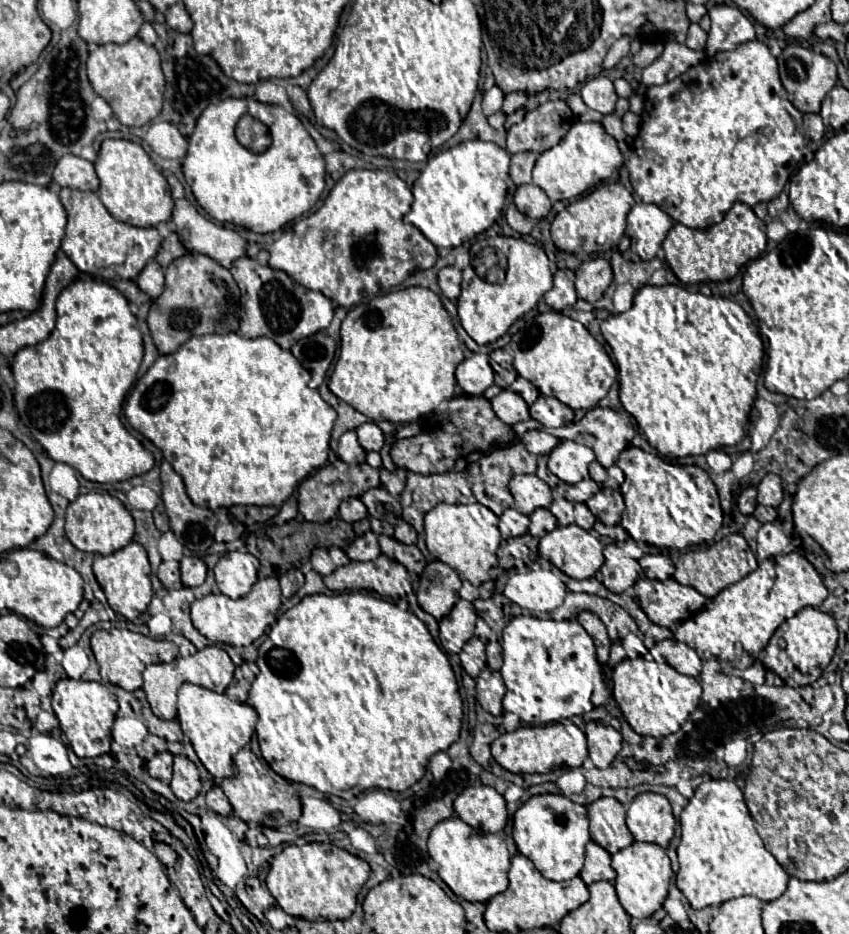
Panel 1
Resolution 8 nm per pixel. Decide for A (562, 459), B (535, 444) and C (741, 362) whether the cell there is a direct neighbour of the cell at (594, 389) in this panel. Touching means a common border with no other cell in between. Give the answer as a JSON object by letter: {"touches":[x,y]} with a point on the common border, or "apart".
{"A":"apart","B":"apart","C":{"touches":[616,369]}}

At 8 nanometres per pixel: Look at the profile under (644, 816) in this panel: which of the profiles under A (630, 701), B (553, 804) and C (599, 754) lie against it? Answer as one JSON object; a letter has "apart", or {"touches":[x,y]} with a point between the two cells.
{"A":"apart","B":"apart","C":"apart"}

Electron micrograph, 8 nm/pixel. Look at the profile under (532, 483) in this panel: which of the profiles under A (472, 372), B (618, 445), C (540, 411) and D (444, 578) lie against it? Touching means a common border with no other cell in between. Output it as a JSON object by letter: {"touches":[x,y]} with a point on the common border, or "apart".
{"A":"apart","B":"apart","C":"apart","D":"apart"}

